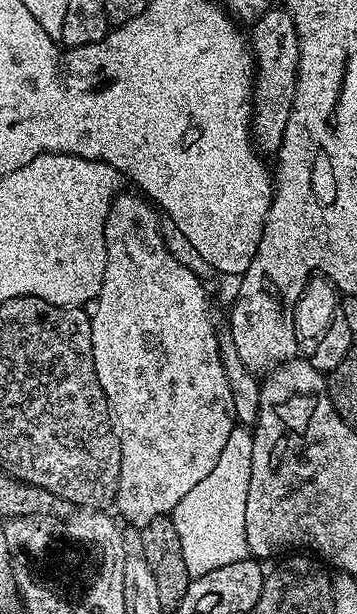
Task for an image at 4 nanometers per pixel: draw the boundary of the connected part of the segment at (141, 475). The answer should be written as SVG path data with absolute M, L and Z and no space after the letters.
M122 196L114 199L110 217L106 221L106 270L104 283L100 287L96 304L92 309L90 326L96 379L100 379L100 387L104 387L104 395L110 404L110 415L114 422L114 429L118 432L122 456L116 509L122 512L123 522L131 521L132 524L138 525L137 527L144 527L157 517L170 517L176 503L180 503L180 499L184 499L184 495L188 495L188 491L192 491L192 487L196 487L196 483L200 483L200 479L205 479L208 471L216 467L216 459L220 459L220 453L228 443L228 435L232 435L236 427L236 418L232 387L228 383L228 375L224 371L224 363L218 350L220 336L218 337L217 331L214 330L214 321L210 318L210 301L206 298L206 289L202 286L201 279L193 273L195 270L191 266L180 263L180 259L176 259L170 253L169 247L166 246L166 238L160 232L160 217L155 208L145 200L142 202L136 197Z

